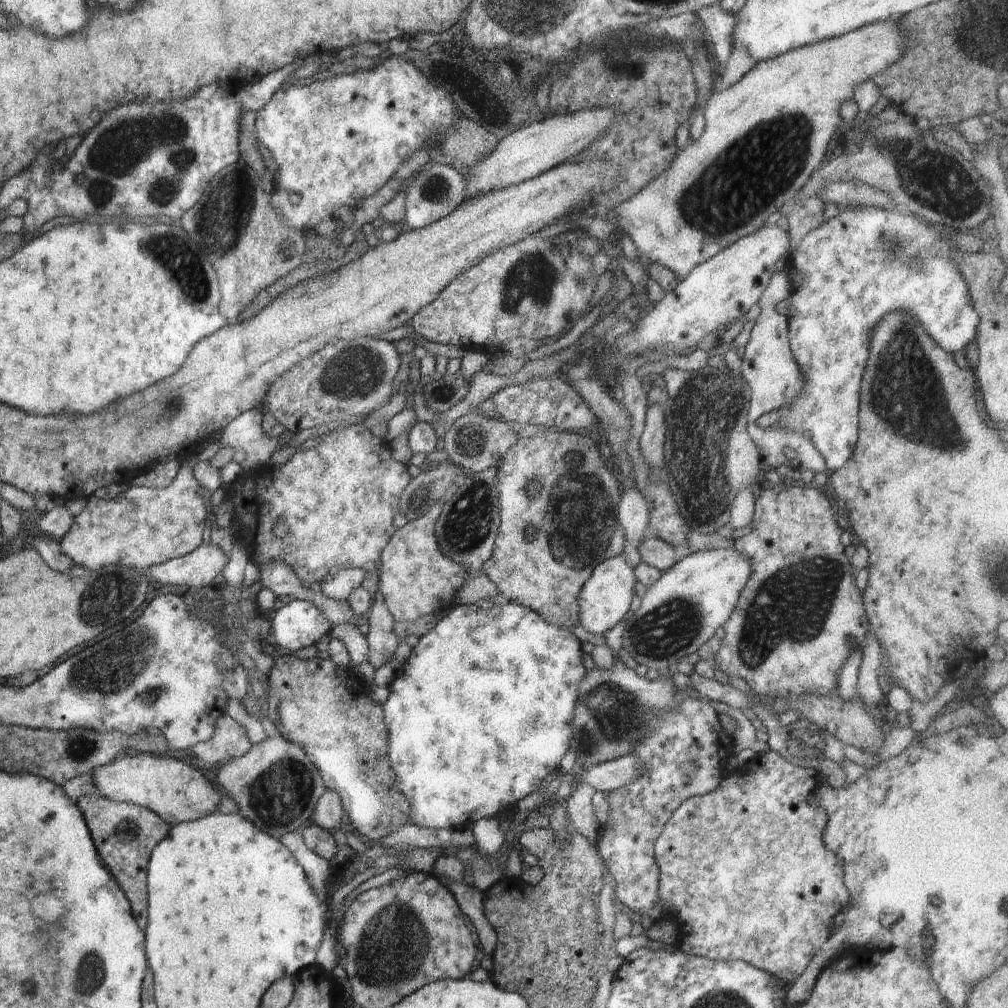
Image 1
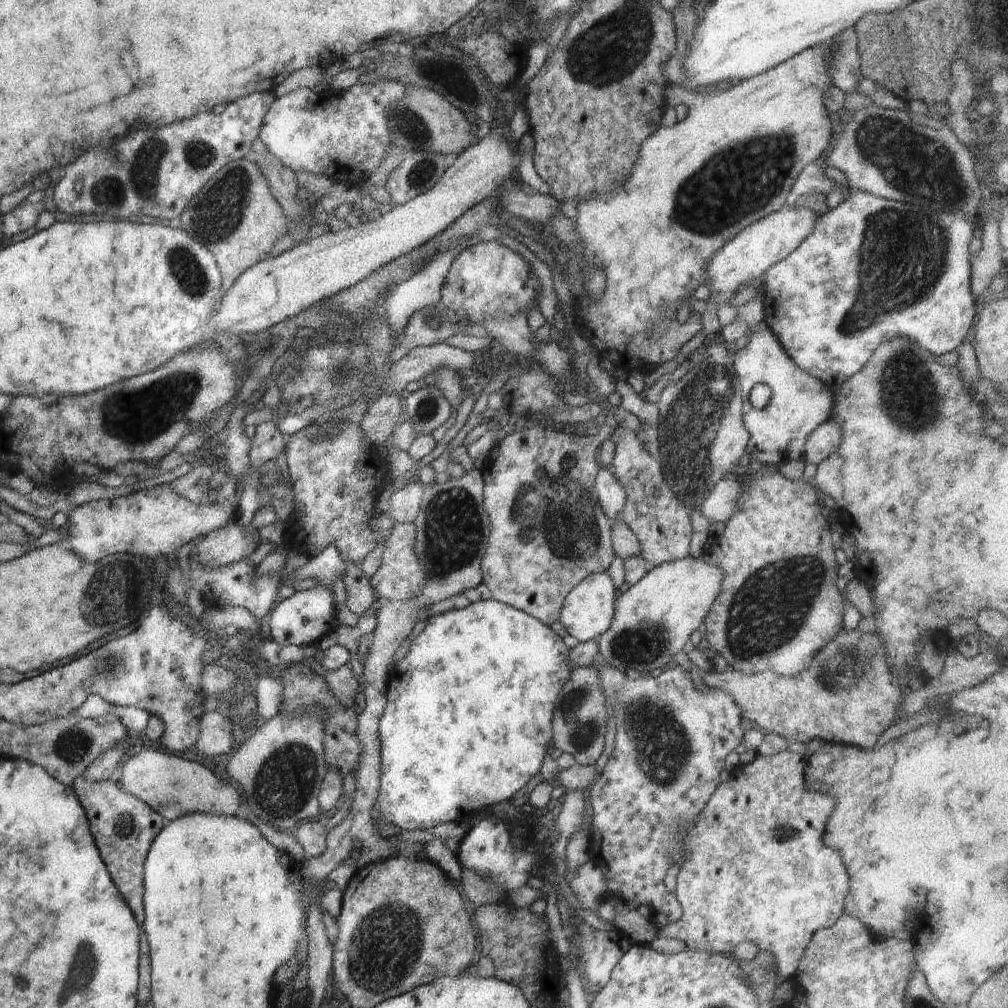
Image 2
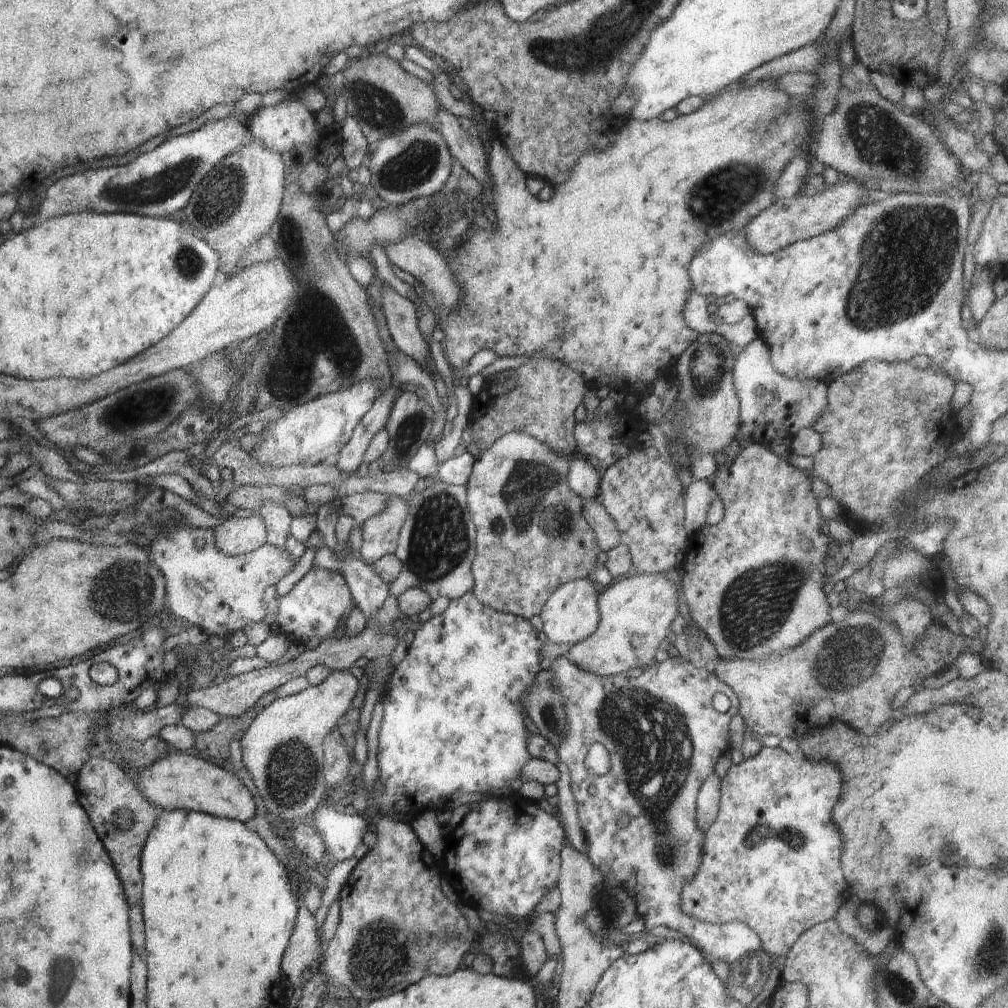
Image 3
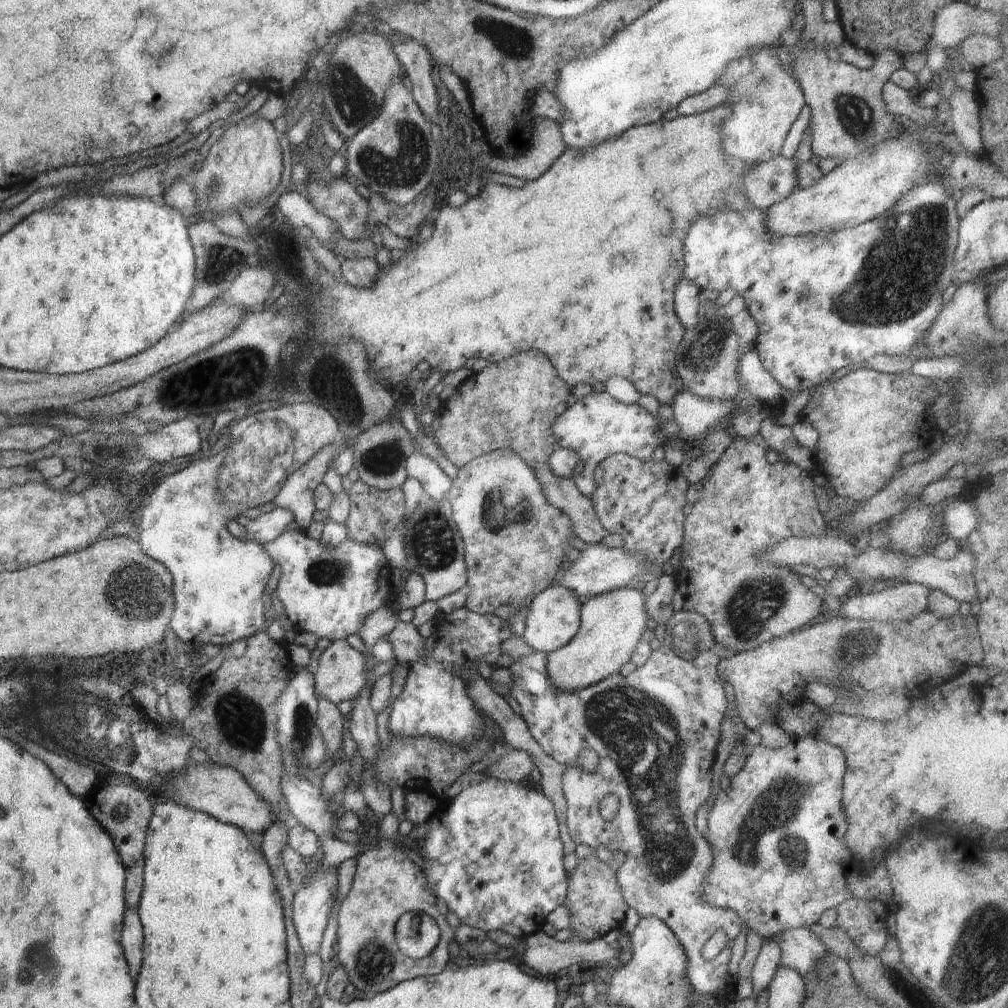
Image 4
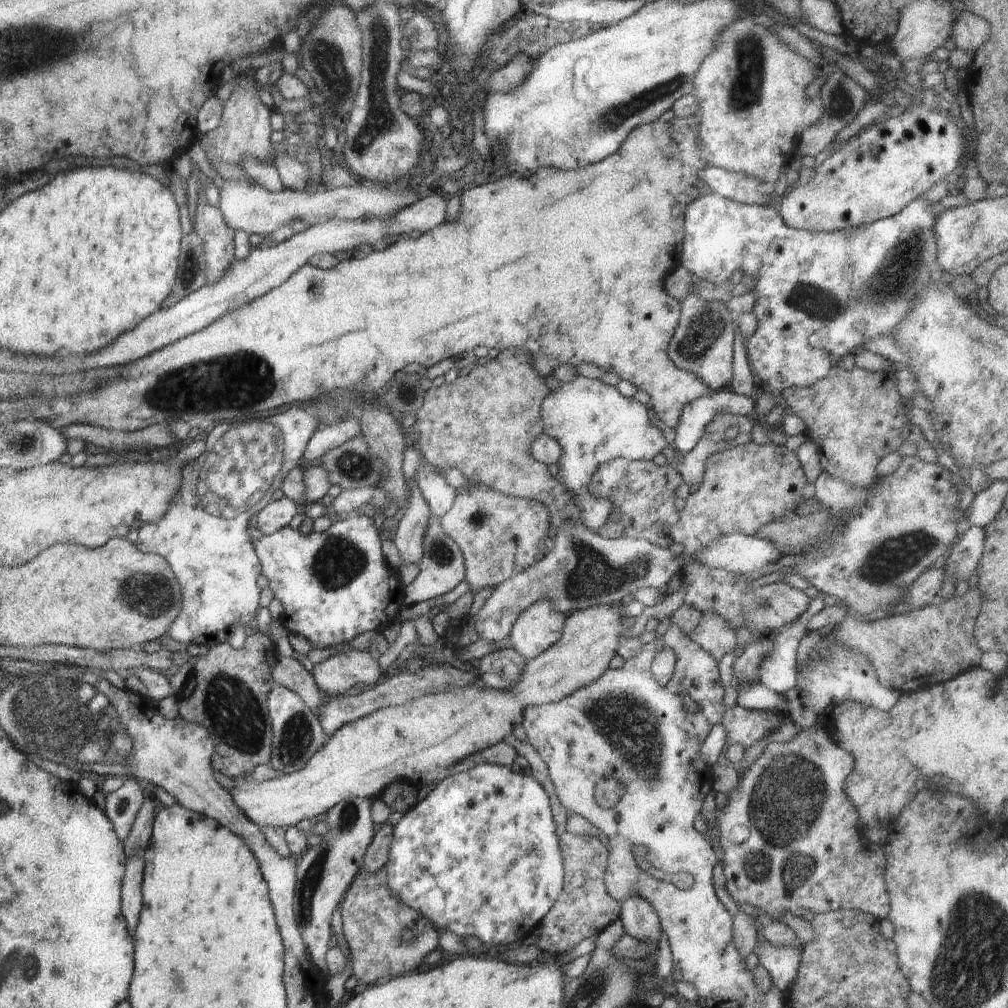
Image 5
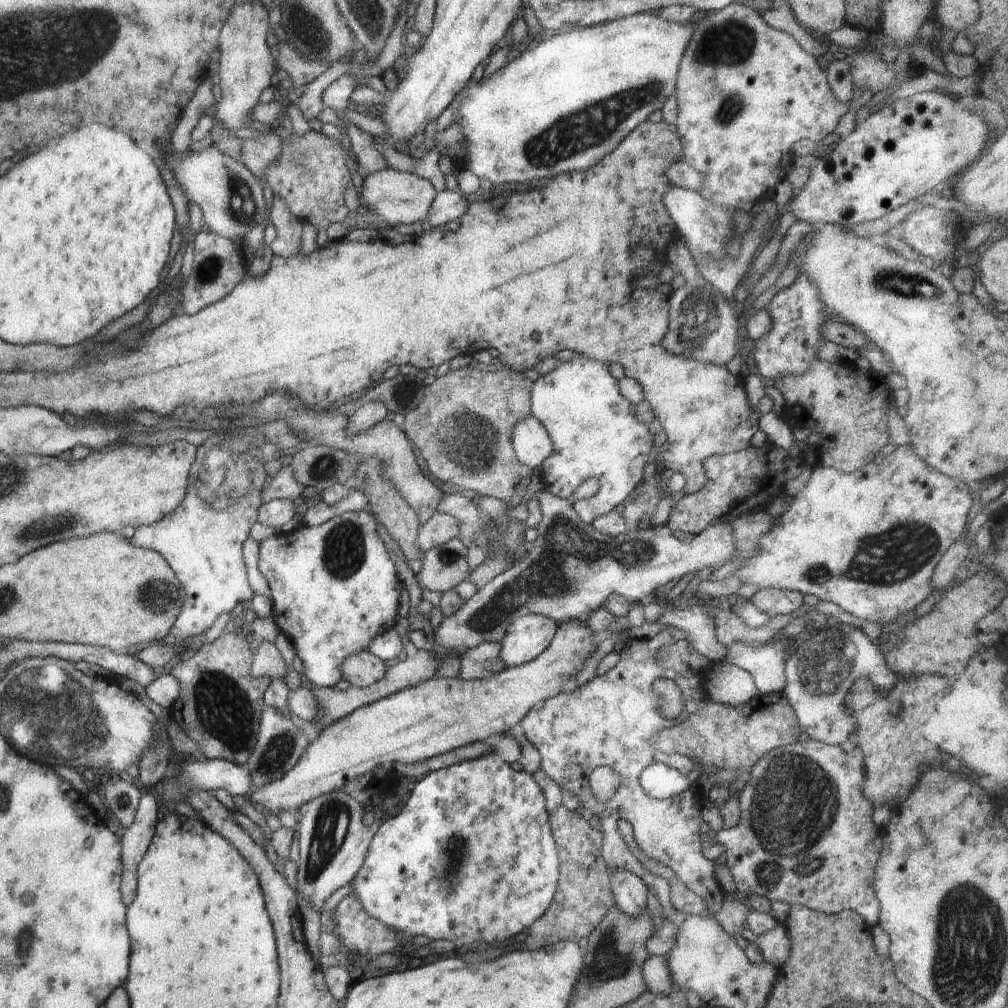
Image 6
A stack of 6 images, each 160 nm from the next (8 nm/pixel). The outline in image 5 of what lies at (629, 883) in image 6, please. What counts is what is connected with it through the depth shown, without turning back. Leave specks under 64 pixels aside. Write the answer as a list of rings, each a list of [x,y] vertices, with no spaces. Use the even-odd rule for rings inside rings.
[[[634,895],[621,903],[620,918],[625,934],[645,943],[656,944],[658,956],[659,936],[662,930],[659,916],[650,903]]]

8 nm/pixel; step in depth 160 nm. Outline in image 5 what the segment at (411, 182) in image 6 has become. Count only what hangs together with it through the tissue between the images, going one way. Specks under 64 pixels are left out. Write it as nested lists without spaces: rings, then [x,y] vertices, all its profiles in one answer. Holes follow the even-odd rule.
[[[359,175],[355,176],[360,179],[353,187],[337,187],[333,189],[318,189],[313,193],[308,191],[283,191],[273,193],[263,187],[250,184],[247,181],[225,180],[225,184],[220,190],[219,209],[222,211],[227,225],[234,230],[244,229],[249,235],[260,234],[262,238],[278,228],[290,225],[294,220],[301,220],[314,226],[332,219],[338,220],[356,220],[361,219],[364,214],[370,214],[371,217],[383,217],[402,207],[409,205],[412,201],[420,198],[410,186],[406,188],[388,188],[388,186],[372,183],[364,180]],[[388,188],[388,192],[382,192]]]

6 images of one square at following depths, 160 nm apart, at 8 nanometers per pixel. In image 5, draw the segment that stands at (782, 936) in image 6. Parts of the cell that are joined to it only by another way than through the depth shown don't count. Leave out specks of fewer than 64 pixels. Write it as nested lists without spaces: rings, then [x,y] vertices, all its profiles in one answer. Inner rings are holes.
[[[759,940],[755,946],[759,964],[768,970],[773,984],[786,995],[793,986],[800,966],[800,947],[777,947],[768,941]]]

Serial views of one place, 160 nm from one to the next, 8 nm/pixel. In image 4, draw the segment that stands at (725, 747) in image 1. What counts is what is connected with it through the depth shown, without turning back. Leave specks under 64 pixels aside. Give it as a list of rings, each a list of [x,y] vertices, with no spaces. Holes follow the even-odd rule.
[[[663,642],[659,650],[652,651],[646,664],[642,667],[637,667],[629,676],[623,677],[620,673],[614,673],[596,684],[575,691],[555,689],[555,684],[551,681],[548,674],[548,655],[546,653],[534,652],[528,656],[519,658],[515,662],[511,660],[503,663],[509,668],[514,679],[514,685],[512,686],[512,693],[510,695],[514,698],[513,704],[516,706],[521,717],[526,721],[532,736],[544,749],[546,754],[549,754],[556,762],[565,766],[562,790],[564,791],[567,802],[567,824],[572,840],[577,845],[587,845],[593,848],[604,846],[610,849],[612,853],[618,852],[618,850],[620,850],[620,852],[628,852],[628,854],[626,854],[626,862],[624,862],[624,864],[618,864],[618,870],[616,870],[617,881],[619,882],[624,900],[629,907],[637,910],[640,917],[658,917],[676,935],[676,938],[678,938],[685,950],[687,961],[689,962],[687,965],[687,979],[690,981],[691,986],[703,995],[711,993],[714,989],[720,987],[724,989],[724,986],[726,986],[728,982],[734,982],[735,978],[730,976],[727,971],[728,963],[730,962],[730,956],[732,954],[733,942],[743,929],[742,920],[733,910],[720,910],[718,907],[708,905],[703,898],[703,886],[707,872],[712,864],[713,852],[707,838],[695,825],[695,812],[701,804],[706,803],[706,800],[708,800],[710,796],[712,768],[716,756],[716,746],[720,740],[720,727],[728,715],[730,705],[728,701],[726,701],[726,694],[724,693],[724,680],[717,671],[719,659],[715,650],[704,651],[692,660],[684,659],[683,657],[679,657],[666,642]],[[584,749],[595,750],[601,758],[595,773],[587,773],[578,767],[571,767],[571,764]],[[609,794],[615,794],[620,800],[619,812],[611,821],[607,821],[599,811],[599,802]],[[718,930],[724,930],[724,932],[726,932],[728,943],[715,960],[708,961],[702,957],[702,947]]]

